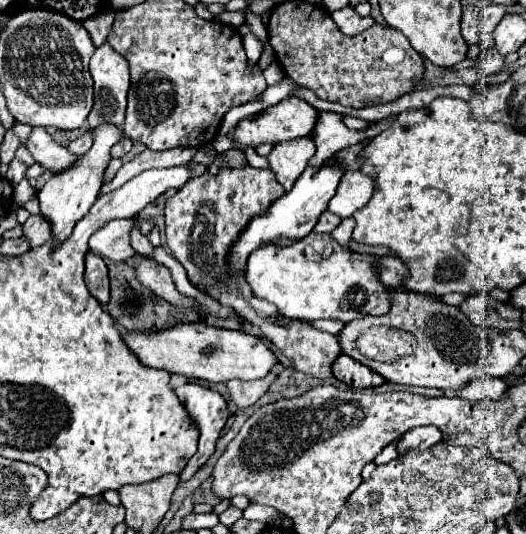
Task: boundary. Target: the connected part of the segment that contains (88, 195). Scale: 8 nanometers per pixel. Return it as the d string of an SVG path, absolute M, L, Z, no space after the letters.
M101 124L97 128L91 130L93 134L93 146L89 148L89 152L85 152L83 156L79 156L69 168L65 168L63 172L53 174L53 178L41 188L41 192L37 194L39 204L41 204L41 214L51 220L53 226L53 238L57 242L65 240L75 224L87 214L87 210L93 206L95 198L99 196L99 190L103 186L103 172L107 170L109 162L111 162L111 148L115 146L115 142L123 140L123 130L115 124Z

